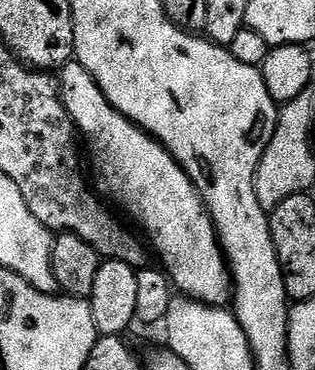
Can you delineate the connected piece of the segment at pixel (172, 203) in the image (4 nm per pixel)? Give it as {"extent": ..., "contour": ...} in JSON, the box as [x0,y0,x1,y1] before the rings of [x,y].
{"extent":[59,60,233,307],"contour":[[[70,60],[59,71],[61,99],[65,101],[67,112],[76,125],[80,137],[89,145],[87,158],[93,161],[93,170],[97,173],[95,186],[114,207],[122,206],[139,225],[145,229],[144,237],[148,245],[157,249],[161,257],[160,265],[169,276],[170,282],[184,297],[194,298],[206,306],[224,307],[233,293],[233,279],[225,260],[225,251],[217,241],[217,230],[213,226],[213,217],[205,206],[205,201],[193,186],[185,169],[165,151],[160,142],[150,138],[140,126],[123,115],[103,96],[97,82],[83,68],[80,62]]]}

